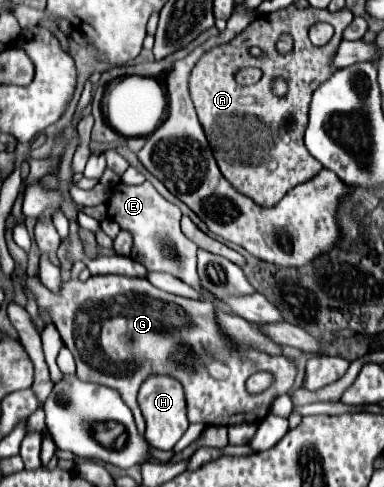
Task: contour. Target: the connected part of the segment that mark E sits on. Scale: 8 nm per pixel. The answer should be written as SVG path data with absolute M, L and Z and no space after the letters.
M144 182L140 186L126 186L118 184L112 192L112 198L108 202L108 216L112 216L114 222L120 224L120 228L130 230L134 236L132 246L132 258L140 264L144 264L148 270L160 270L170 272L172 276L192 284L200 292L200 282L196 274L196 250L198 246L188 240L180 230L180 208L172 202L168 202L164 196L158 194L158 190Z

